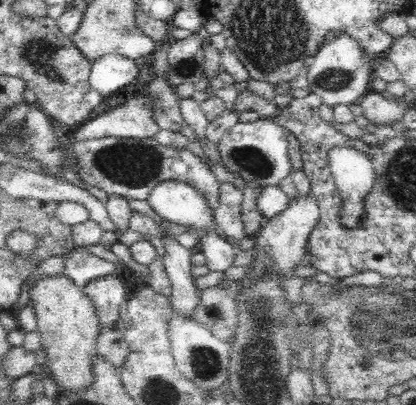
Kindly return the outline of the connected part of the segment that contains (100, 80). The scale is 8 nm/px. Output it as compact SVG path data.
M110 53L94 59L91 65L89 83L102 97L122 89L130 81L136 81L140 73L139 65L117 53Z

